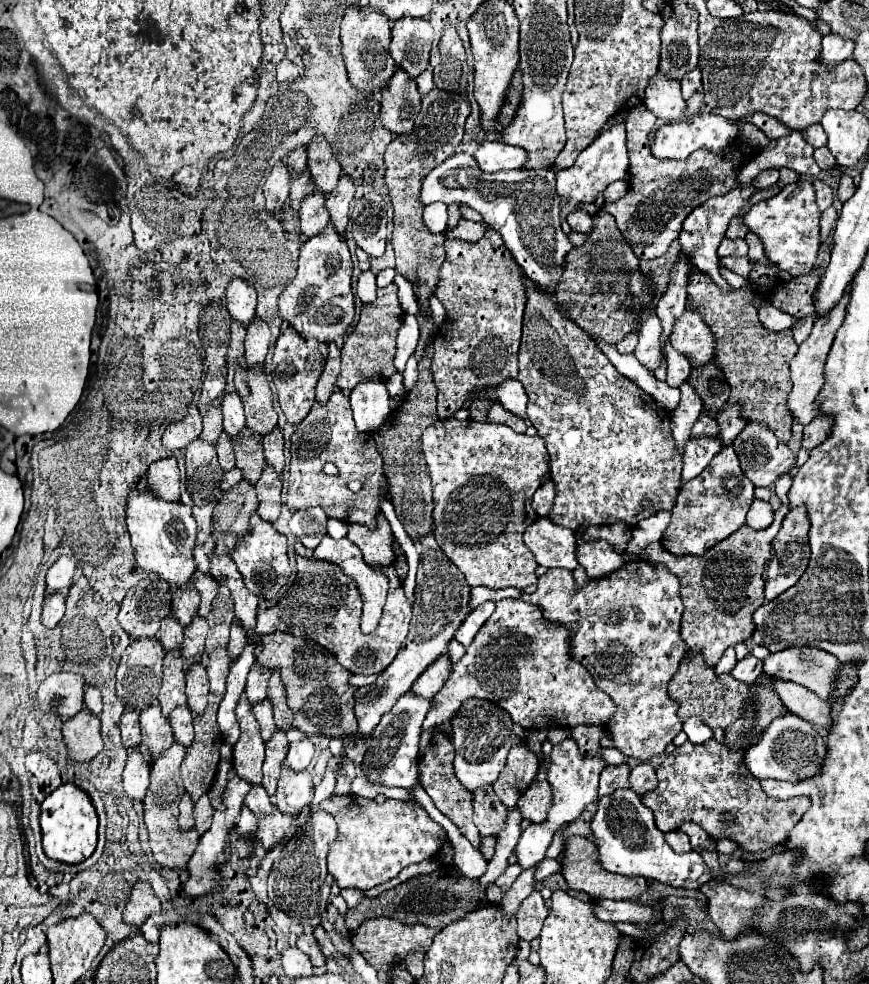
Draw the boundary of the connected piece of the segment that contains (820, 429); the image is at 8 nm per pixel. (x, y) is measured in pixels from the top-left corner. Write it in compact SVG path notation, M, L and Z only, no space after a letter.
M827 414L817 416L809 426L805 426L801 446L805 450L813 450L815 446L819 446L831 434L831 428L833 428L833 418L831 416L827 416Z

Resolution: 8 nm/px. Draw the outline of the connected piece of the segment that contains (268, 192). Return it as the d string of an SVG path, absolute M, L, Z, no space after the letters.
M279 160L271 168L271 172L269 172L269 176L267 176L265 184L263 184L265 208L269 212L275 212L275 208L281 208L285 204L285 200L289 196L289 180L291 180L291 174L289 174L285 162Z

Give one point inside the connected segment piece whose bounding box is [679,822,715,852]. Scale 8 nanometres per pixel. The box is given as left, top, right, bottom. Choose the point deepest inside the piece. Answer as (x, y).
(700, 840)

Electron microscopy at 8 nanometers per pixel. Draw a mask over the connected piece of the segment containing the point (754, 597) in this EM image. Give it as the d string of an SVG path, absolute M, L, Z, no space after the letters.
M783 504L773 510L775 520L765 530L753 530L747 524L721 540L703 556L677 558L669 554L659 542L649 544L641 558L651 564L665 566L681 582L681 600L685 606L681 620L681 640L687 644L687 656L701 654L707 666L715 666L729 646L745 642L755 632L753 612L763 604L763 572L771 558L771 540L789 508Z

